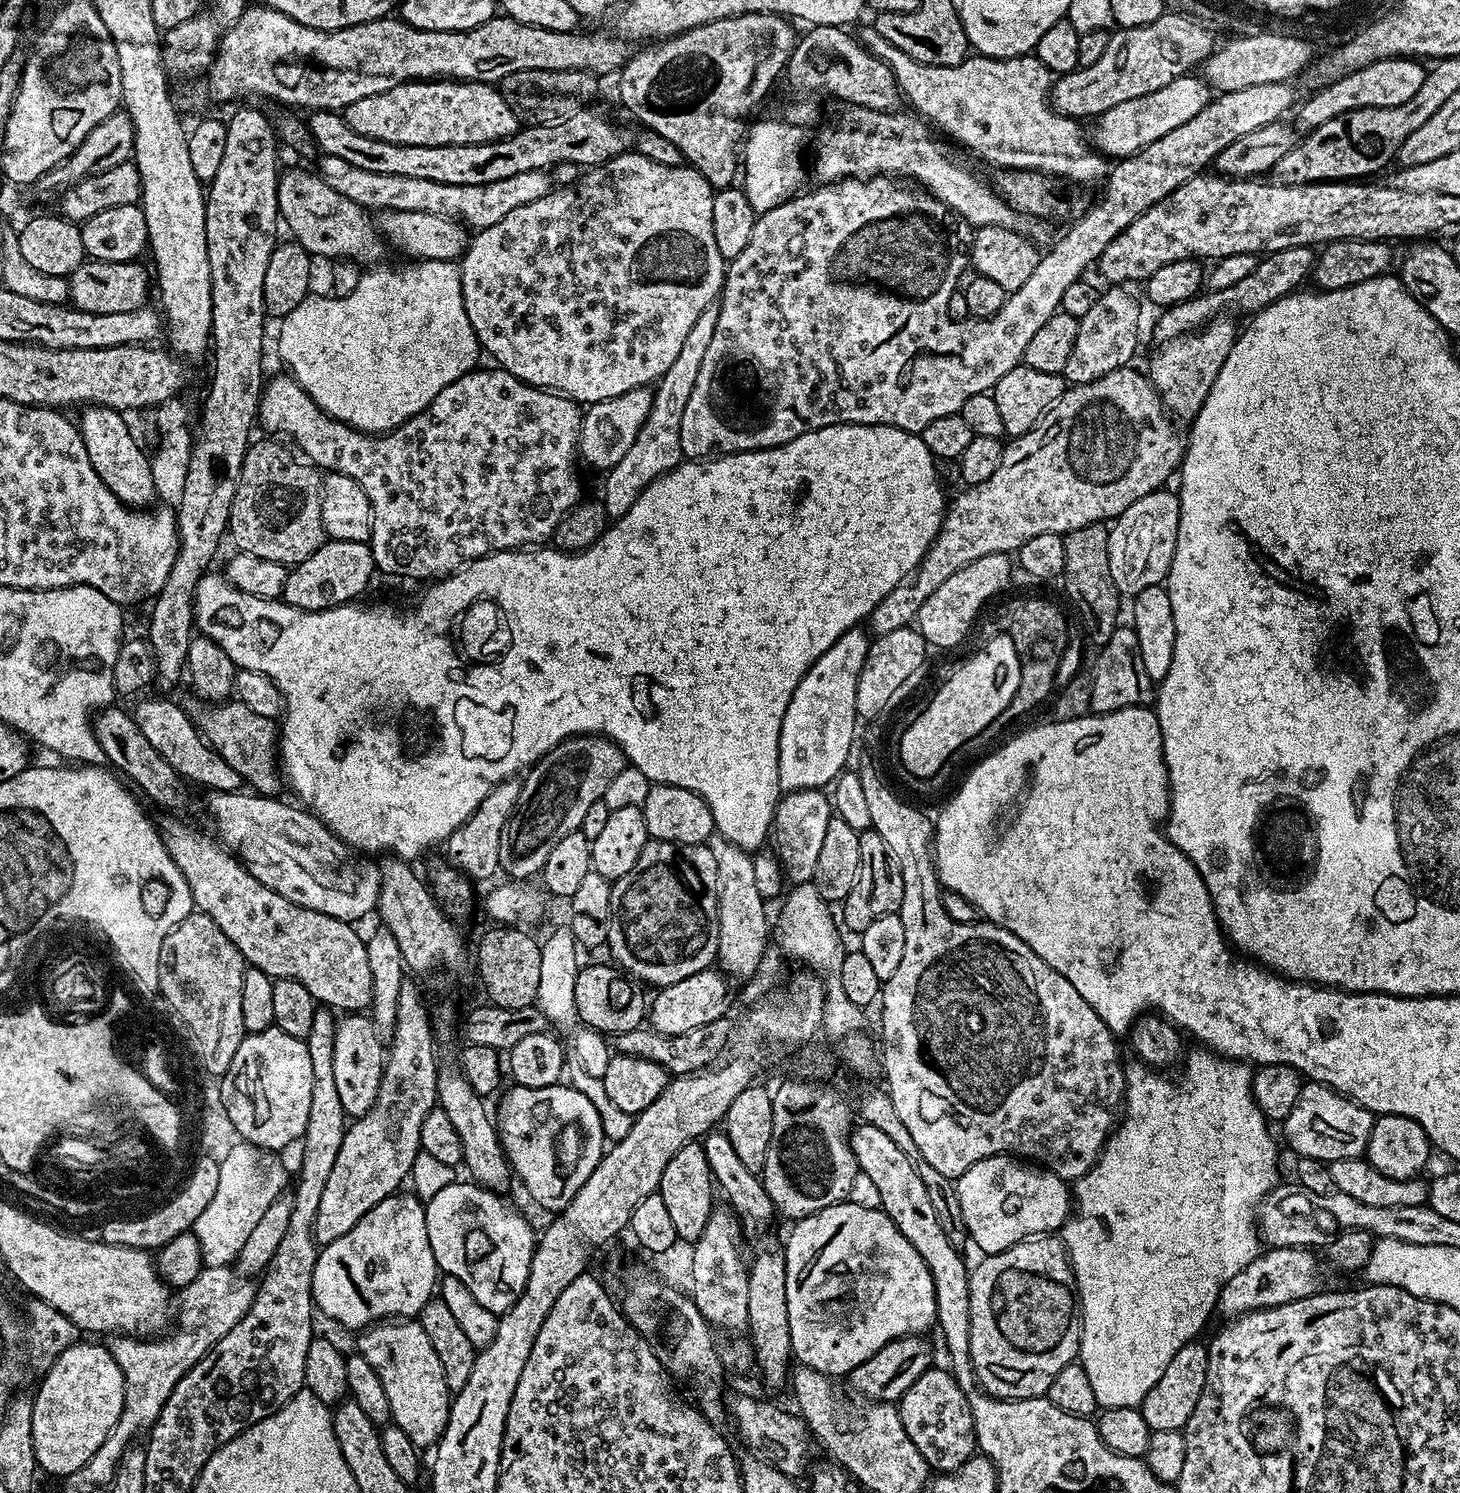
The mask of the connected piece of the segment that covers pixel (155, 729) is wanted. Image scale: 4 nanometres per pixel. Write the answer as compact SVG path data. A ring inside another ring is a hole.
M153 695L149 700L137 699L136 708L134 707L138 730L142 730L142 735L149 740L150 746L154 746L154 750L158 750L158 754L162 754L162 758L166 758L166 762L170 762L172 769L185 781L193 780L213 792L241 791L242 781L238 770L234 770L234 766L226 766L223 758L210 745L205 744L204 737L197 732L196 725L184 713L183 707L168 700L172 698Z

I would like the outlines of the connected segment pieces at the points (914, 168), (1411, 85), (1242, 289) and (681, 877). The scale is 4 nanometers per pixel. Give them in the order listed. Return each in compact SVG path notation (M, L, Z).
M848 106L843 110L845 112L833 124L826 125L816 136L816 176L820 184L831 184L845 178L904 178L900 176L909 176L912 179L909 181L915 182L921 189L938 197L946 207L956 213L963 223L968 222L972 228L996 225L1027 236L1034 235L1038 226L1033 217L1014 211L1001 196L997 195L995 189L986 180L983 181L974 173L959 168L940 149L939 142L928 133L929 125L923 119L915 115L907 116L904 110L883 112L855 106Z
M1393 58L1391 60L1376 60L1364 68L1339 76L1331 84L1323 85L1308 101L1298 108L1300 120L1305 129L1317 128L1322 122L1334 118L1338 114L1346 114L1355 108L1385 108L1398 106L1402 102L1410 102L1414 94L1418 94L1426 75L1426 68L1416 58Z
M1290 246L1286 250L1267 253L1257 263L1256 269L1246 274L1246 278L1242 278L1242 282L1234 282L1234 286L1221 292L1205 291L1190 300L1183 300L1181 304L1173 304L1172 307L1163 309L1156 320L1157 341L1173 340L1187 332L1199 330L1221 314L1232 314L1228 312L1255 314L1262 311L1283 296L1290 296L1297 291L1303 285L1300 283L1307 276L1309 279L1313 275L1317 259L1317 253L1309 246Z
M649 839L630 874L622 874L612 886L610 934L606 945L607 951L612 951L611 959L629 977L656 984L657 989L682 982L682 978L690 978L690 974L698 974L704 968L712 968L718 950L717 882L718 862L708 844L675 844Z

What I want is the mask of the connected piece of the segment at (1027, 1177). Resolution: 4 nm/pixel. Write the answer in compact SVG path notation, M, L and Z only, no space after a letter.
M1008 1154L970 1166L955 1185L967 1235L984 1254L1005 1252L1022 1240L1059 1233L1074 1208L1073 1193L1062 1177Z

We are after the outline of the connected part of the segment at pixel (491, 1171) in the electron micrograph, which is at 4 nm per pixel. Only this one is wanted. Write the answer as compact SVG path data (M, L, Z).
M458 1070L452 1072L437 1071L436 1074L436 1099L438 1107L446 1110L454 1130L458 1130L458 1138L462 1138L463 1167L468 1167L468 1172L473 1181L482 1188L488 1188L497 1194L507 1193L507 1188L514 1184L514 1173L509 1165L504 1148L500 1145L500 1133L497 1125L488 1117L484 1109L485 1097L478 1095L464 1080L464 1075Z

